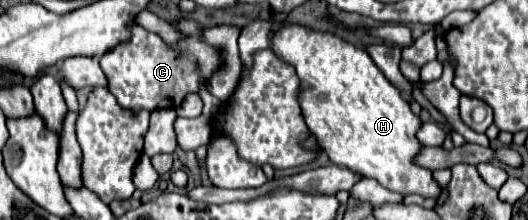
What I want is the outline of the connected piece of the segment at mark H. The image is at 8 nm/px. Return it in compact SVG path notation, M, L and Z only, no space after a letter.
M286 26L274 38L270 48L276 56L296 68L300 78L300 106L306 120L306 126L320 140L326 154L336 166L344 166L364 178L374 178L384 188L406 194L420 194L424 198L438 198L440 184L434 180L432 170L414 164L414 158L422 150L422 142L416 138L416 132L422 128L420 116L410 110L410 104L402 98L400 90L392 86L380 68L372 62L370 54L362 48L356 48L334 34L306 30L302 26Z

